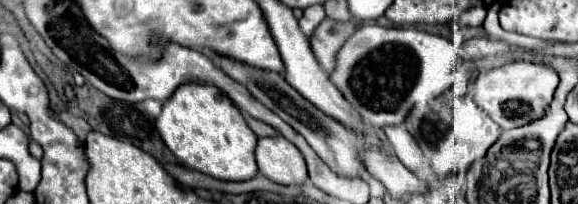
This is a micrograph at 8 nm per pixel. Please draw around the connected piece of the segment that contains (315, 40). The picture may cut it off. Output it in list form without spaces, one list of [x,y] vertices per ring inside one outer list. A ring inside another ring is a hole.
[[[328,18],[316,28],[314,36],[310,38],[310,46],[316,60],[328,74],[336,66],[336,52],[342,48],[344,40],[348,40],[348,36],[356,28],[358,24],[344,24],[344,22],[340,24],[338,20],[328,20]]]

